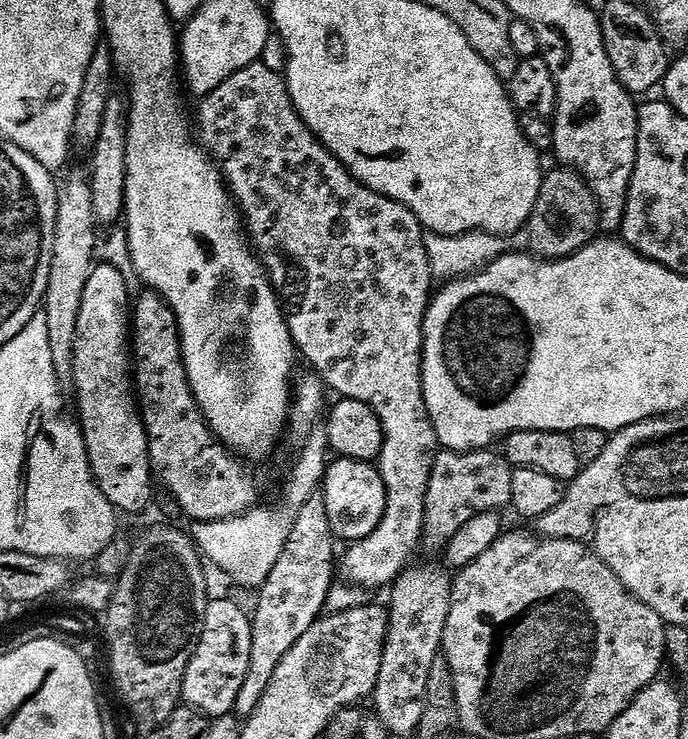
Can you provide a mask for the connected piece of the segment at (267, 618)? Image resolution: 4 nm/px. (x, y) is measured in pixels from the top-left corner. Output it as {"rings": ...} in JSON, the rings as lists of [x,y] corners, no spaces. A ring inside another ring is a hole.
{"rings":[[[319,492],[302,507],[280,558],[258,590],[256,610],[252,612],[250,667],[233,708],[237,717],[252,716],[282,658],[323,615],[334,578],[334,546],[336,539],[329,526],[324,495]]]}

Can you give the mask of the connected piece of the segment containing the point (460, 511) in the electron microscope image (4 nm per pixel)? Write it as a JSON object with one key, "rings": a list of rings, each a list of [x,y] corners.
{"rings":[[[496,450],[437,451],[424,499],[424,540],[440,546],[447,545],[458,530],[477,518],[499,513],[499,508],[507,509],[512,503],[513,471],[512,465]]]}

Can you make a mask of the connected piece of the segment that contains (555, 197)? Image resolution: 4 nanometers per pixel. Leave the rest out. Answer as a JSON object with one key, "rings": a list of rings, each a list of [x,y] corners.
{"rings":[[[575,170],[549,171],[542,182],[542,190],[538,194],[538,202],[534,202],[534,210],[530,214],[526,231],[531,255],[542,260],[565,260],[578,250],[582,250],[597,239],[600,228],[600,206],[596,203],[596,195],[584,181],[584,177]]]}

